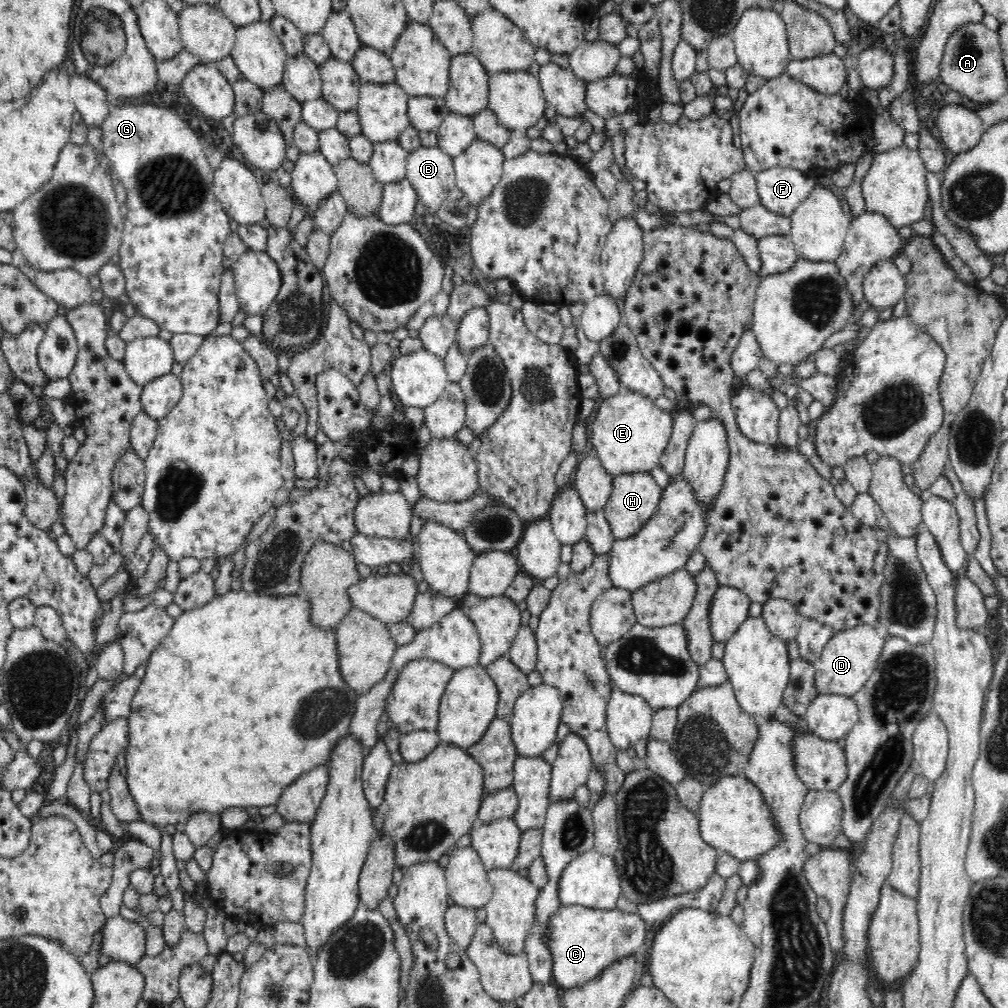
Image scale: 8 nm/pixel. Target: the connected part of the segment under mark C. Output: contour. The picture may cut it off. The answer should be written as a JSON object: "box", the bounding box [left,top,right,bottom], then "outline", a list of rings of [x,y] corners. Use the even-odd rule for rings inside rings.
{"box":[545,906,651,989],"outline":[[[561,906],[549,918],[545,943],[551,950],[553,977],[562,989],[579,987],[598,976],[608,965],[630,953],[639,953],[649,942],[651,928],[638,913]]]}

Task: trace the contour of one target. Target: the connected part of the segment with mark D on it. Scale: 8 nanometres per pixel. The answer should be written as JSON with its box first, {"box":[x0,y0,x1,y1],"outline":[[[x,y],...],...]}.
{"box":[812,624,885,698],"outline":[[[858,624],[848,630],[834,631],[820,657],[812,664],[814,685],[820,694],[841,694],[851,698],[868,680],[882,655],[885,639],[878,635],[874,626]]]}

